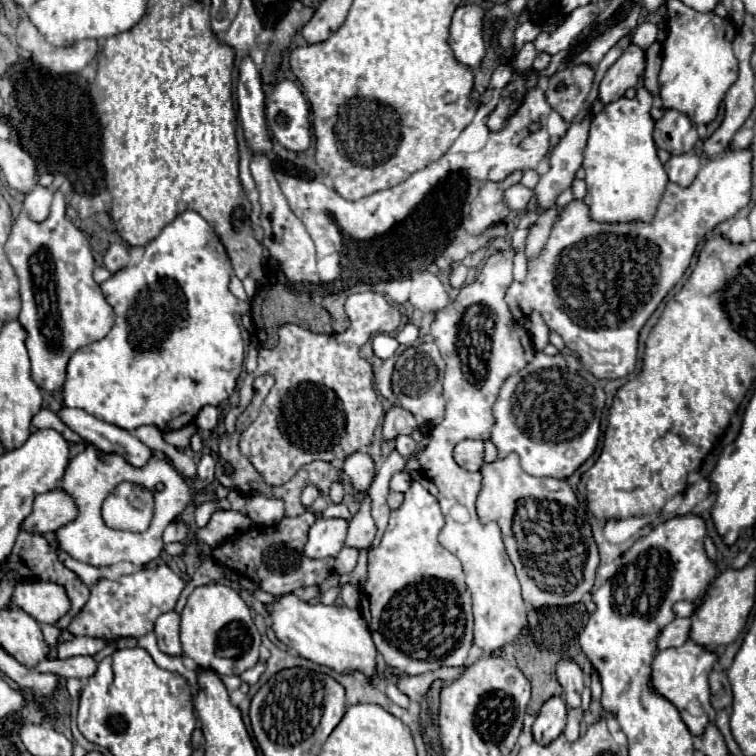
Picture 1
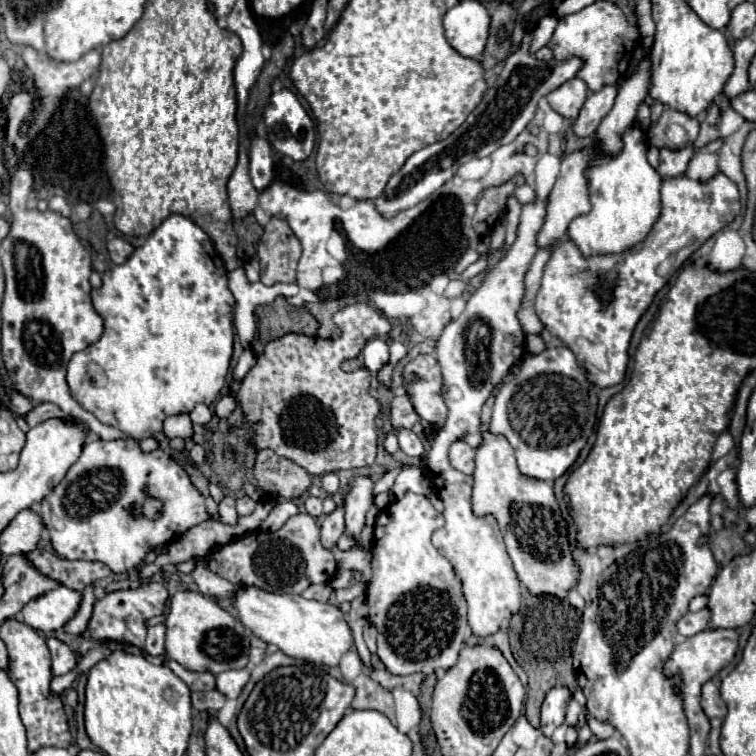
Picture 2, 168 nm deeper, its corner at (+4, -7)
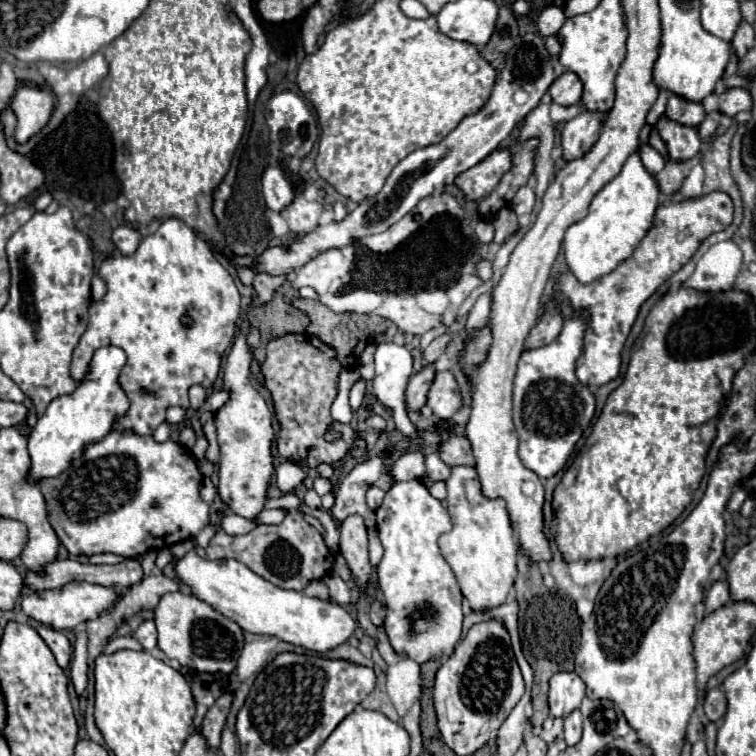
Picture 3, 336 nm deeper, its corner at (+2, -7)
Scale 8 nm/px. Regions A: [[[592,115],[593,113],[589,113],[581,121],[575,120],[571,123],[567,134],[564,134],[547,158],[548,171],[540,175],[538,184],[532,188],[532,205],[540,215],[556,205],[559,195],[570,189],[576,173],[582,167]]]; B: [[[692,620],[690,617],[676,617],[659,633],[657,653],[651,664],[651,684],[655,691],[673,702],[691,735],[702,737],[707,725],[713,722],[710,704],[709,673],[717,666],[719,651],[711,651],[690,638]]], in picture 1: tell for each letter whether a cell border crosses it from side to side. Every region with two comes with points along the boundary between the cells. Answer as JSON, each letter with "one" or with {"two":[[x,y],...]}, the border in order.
{"A":"one","B":{"two":[[689,638],[680,645],[666,647],[657,651]]}}

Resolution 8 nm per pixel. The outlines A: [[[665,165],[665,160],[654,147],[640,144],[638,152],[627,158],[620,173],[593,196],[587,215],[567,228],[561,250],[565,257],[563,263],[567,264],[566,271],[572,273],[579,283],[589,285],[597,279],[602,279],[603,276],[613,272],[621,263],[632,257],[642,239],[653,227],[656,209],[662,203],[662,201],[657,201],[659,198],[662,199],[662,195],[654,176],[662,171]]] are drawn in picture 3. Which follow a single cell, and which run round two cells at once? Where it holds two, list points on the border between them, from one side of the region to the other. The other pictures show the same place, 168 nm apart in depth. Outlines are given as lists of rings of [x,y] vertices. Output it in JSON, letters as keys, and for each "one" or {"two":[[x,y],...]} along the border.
{"A":{"two":[[638,152],[640,161],[653,176]]}}

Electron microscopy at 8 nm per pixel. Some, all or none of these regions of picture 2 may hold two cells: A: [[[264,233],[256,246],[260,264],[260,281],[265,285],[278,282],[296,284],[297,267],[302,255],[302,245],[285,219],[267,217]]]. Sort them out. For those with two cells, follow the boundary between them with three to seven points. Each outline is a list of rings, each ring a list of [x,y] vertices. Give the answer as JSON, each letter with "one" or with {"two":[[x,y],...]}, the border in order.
{"A":"one"}

